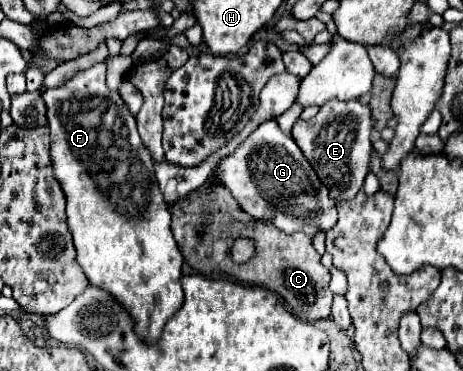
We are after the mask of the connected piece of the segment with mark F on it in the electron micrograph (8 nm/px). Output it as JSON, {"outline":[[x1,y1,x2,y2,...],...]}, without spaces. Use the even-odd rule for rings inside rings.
{"outline":[[105,61,96,63,85,71,77,71,73,77,69,77,63,85,59,87,49,87,41,93,45,107,47,107,47,127,51,133,51,163,53,163,53,175,57,177,65,197,67,197,67,223,69,229,73,233,73,241,75,241,75,249,77,249,77,261,81,263,89,283,105,287,113,297,117,297,121,301,121,305,129,311,129,315,135,319,135,331,137,335,141,335,141,339,145,341,155,341,159,339,163,325,167,323,167,319,181,307,183,303,183,289,181,289,181,265,183,265,183,255,177,247,177,241,173,237,171,231,171,213,169,213,169,205,165,203,161,191,159,191,159,183,155,177,155,167,153,167,153,159,149,155,149,149,145,149,145,145,141,143,141,137,137,133,137,125,135,125,135,117,127,111,127,105,123,103,119,91,111,91,106,84,106,65]]}

